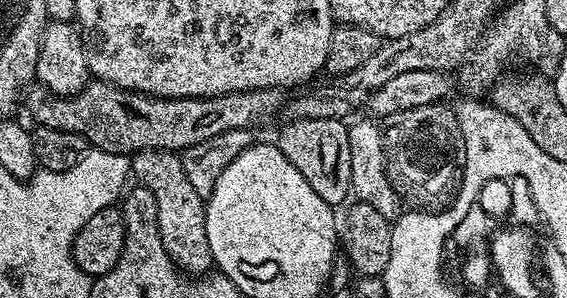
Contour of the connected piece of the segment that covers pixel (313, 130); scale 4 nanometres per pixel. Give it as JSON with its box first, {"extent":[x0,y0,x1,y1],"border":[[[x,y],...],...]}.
{"extent":[275,119,351,205],"border":[[[290,119],[284,124],[281,136],[275,139],[275,146],[303,173],[303,181],[331,205],[344,204],[351,195],[351,145],[347,145],[348,126],[340,119],[311,121]]]}

